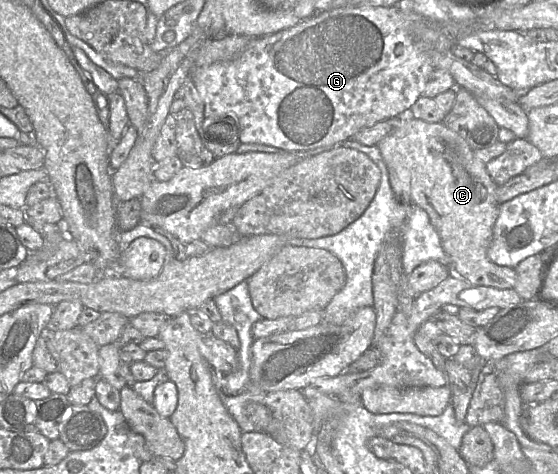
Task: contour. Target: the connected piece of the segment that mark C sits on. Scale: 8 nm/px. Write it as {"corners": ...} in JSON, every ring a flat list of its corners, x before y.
{"corners":[[409,111,405,119,376,145,387,167,395,196,405,190,410,202,428,214,449,257,450,274,474,285,514,288,517,281,515,268,496,265,487,257,499,213,500,205,496,200,498,186,466,141,443,123,416,119]]}

